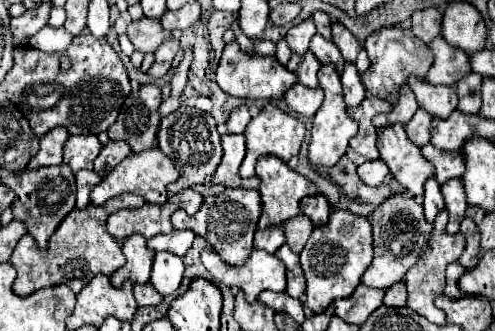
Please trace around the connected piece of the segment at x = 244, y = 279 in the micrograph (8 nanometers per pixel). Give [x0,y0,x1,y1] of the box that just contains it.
[202,250,286,302]

